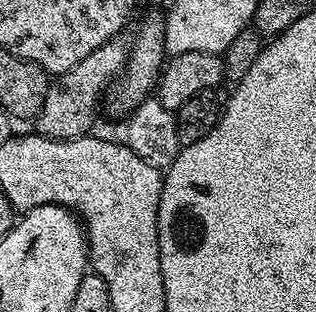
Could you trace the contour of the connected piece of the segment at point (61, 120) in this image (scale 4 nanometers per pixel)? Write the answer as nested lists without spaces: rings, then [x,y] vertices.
[[[124,36],[111,38],[106,44],[94,48],[94,52],[86,56],[86,60],[78,60],[74,68],[55,75],[48,83],[46,100],[34,119],[35,133],[59,142],[85,137],[91,131],[88,129],[96,122],[96,109],[101,109],[108,87],[124,71],[124,65],[128,63],[129,49],[129,39],[124,39]]]

